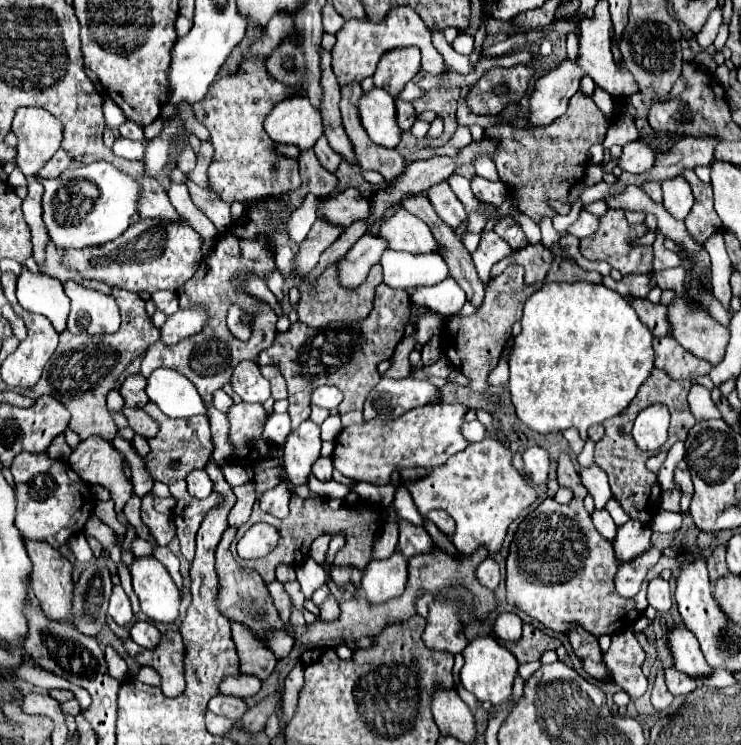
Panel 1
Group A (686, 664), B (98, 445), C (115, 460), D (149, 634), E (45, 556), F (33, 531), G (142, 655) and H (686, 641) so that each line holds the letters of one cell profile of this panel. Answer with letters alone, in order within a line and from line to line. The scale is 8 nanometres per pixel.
A H
B C
D
E
F
G

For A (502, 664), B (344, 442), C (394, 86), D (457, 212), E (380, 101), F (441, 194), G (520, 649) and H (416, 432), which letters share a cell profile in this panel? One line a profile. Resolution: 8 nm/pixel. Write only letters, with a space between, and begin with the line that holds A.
A
B H
C
D F
E
G

